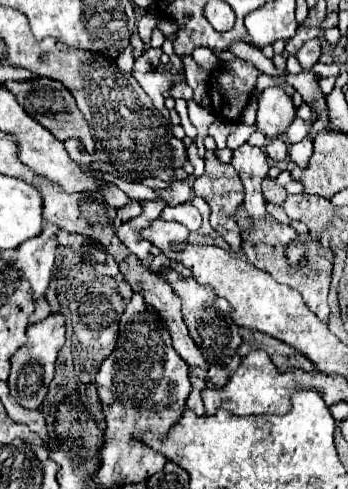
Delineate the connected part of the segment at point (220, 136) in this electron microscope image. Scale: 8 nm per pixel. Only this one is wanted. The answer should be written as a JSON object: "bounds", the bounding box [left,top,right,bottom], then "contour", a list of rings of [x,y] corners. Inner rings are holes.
{"bounds":[208,119,234,149],"contour":[[[217,119],[213,122],[209,129],[208,134],[214,138],[217,149],[226,148],[226,139],[229,133],[233,130],[234,124],[227,120]]]}

